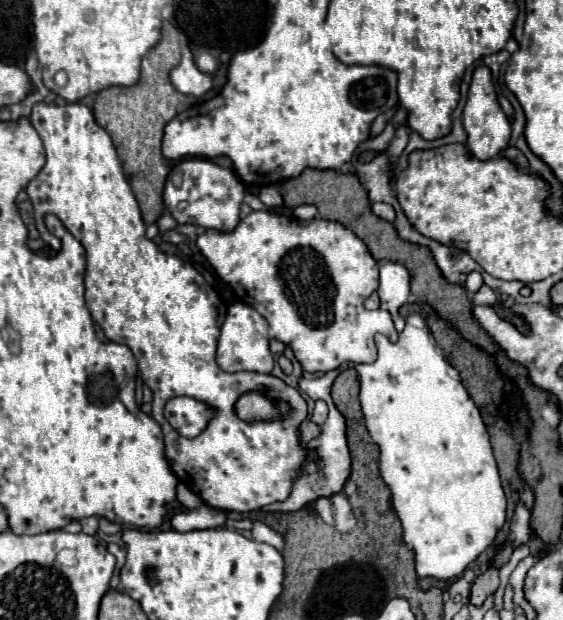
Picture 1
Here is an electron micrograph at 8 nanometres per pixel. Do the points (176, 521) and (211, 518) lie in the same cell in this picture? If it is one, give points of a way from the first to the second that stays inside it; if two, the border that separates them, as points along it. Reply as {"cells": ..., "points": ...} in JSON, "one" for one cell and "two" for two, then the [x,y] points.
{"cells":"one","points":[[193,519]]}

